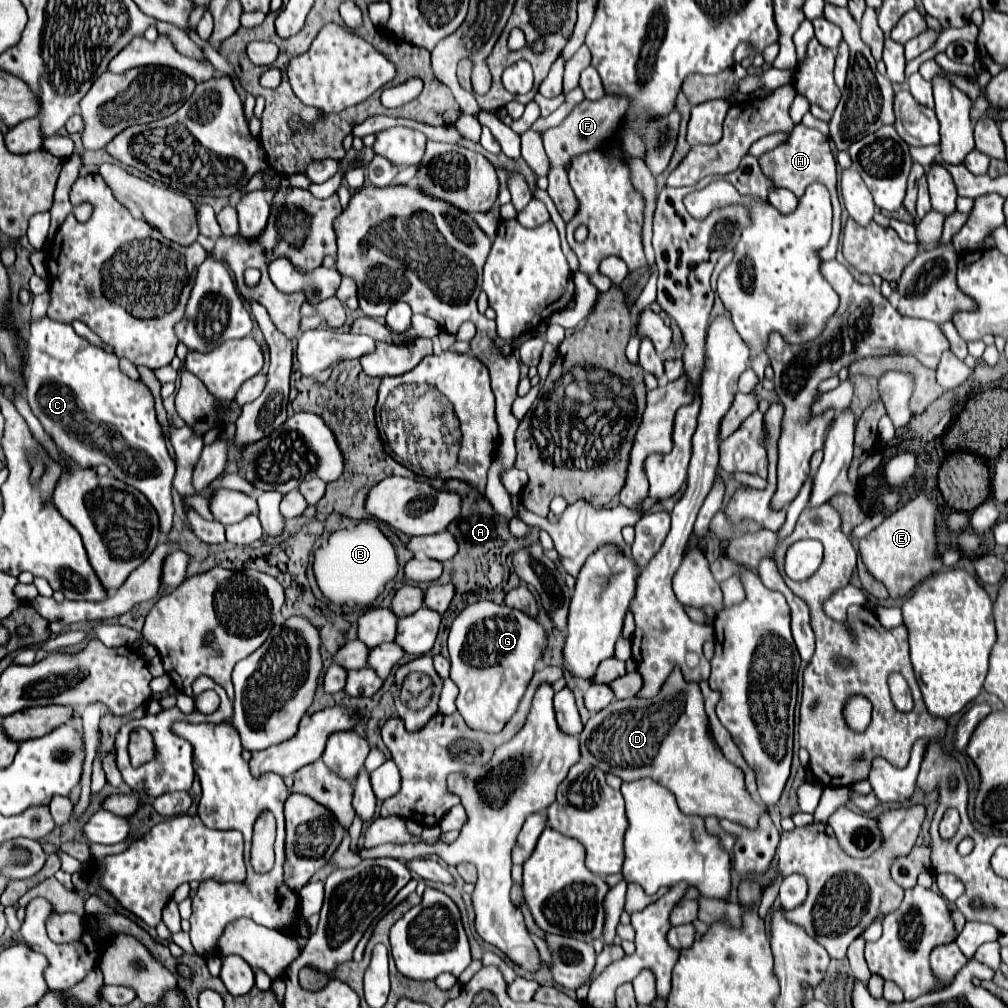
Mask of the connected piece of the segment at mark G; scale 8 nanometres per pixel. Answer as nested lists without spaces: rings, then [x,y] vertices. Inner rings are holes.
[[[476,602],[464,608],[456,616],[450,628],[450,636],[448,636],[448,652],[450,652],[450,664],[452,664],[450,678],[460,690],[456,698],[456,708],[472,730],[498,732],[504,728],[504,724],[516,712],[518,702],[524,696],[528,682],[532,680],[532,674],[536,670],[544,644],[546,644],[546,634],[534,618],[530,618],[528,614],[522,614],[520,610],[506,608],[502,604]]]

